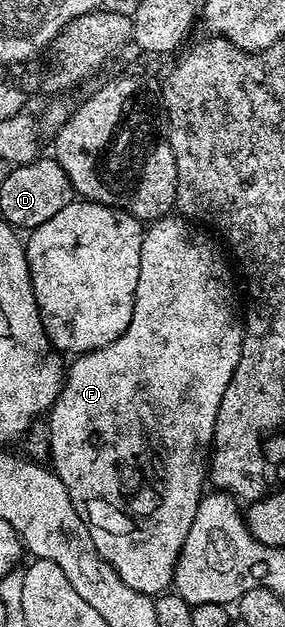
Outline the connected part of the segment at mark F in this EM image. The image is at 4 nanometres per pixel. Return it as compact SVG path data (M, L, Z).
M170 214L144 229L145 237L141 247L141 265L139 266L139 286L133 307L133 317L127 330L115 342L103 346L94 352L87 352L76 357L73 365L68 365L65 382L61 385L61 393L57 395L47 419L50 433L50 451L52 471L69 490L69 497L77 511L89 525L89 533L95 542L102 558L119 574L119 578L131 590L142 596L156 598L166 591L165 588L174 583L177 570L177 559L181 553L183 542L193 525L197 508L207 488L207 469L211 464L211 449L215 434L215 420L219 414L219 404L223 402L223 392L235 374L235 366L239 362L243 324L233 313L233 284L225 277L225 264L217 260L217 252L205 240L200 240L193 233L194 225L188 219L177 214Z

